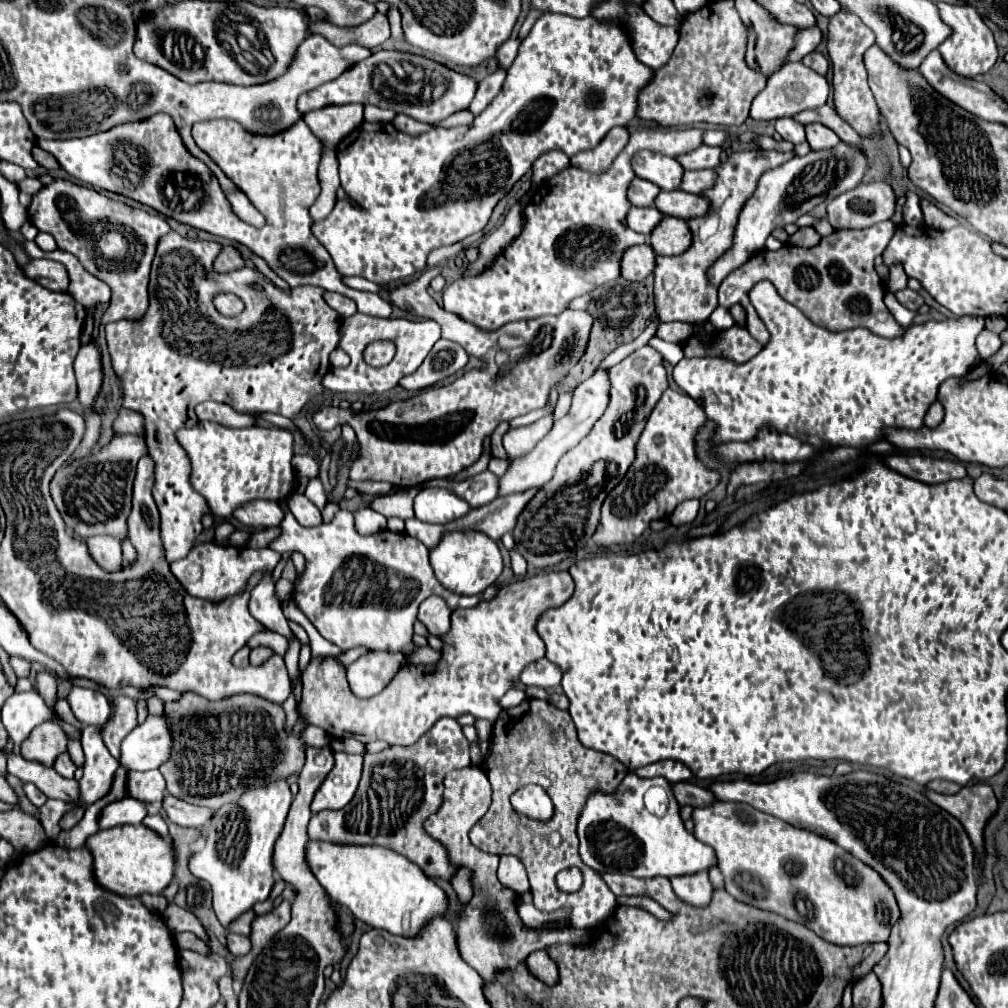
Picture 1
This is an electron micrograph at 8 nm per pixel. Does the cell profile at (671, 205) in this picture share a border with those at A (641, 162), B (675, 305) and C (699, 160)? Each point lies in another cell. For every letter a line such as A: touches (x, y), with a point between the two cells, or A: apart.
A: touches (671, 190)
B: touches (709, 207)
C: apart

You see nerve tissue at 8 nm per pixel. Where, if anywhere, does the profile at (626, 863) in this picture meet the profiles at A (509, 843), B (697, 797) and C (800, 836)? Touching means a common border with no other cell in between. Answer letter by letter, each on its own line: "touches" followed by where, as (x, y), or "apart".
A: touches (579, 818)
B: touches (675, 796)
C: touches (707, 845)

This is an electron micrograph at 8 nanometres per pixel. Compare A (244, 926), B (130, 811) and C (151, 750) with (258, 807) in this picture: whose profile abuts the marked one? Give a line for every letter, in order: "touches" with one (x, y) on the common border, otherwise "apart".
A: touches (239, 917)
B: apart
C: apart

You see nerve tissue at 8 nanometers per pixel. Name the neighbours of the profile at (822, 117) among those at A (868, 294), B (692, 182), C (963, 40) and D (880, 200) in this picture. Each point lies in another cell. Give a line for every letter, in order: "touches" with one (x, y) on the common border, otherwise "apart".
A: apart
B: apart
C: apart
D: apart

